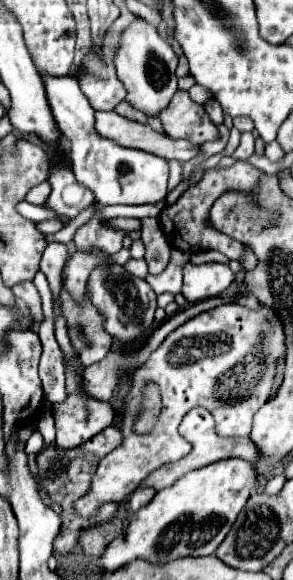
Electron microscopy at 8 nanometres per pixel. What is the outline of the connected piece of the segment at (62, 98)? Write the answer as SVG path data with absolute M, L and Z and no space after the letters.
M43 74L45 94L53 118L63 136L71 142L71 166L77 182L87 186L99 204L151 204L167 196L167 160L149 152L121 148L99 136L93 128L95 110L85 100L79 82L73 76L51 78Z

